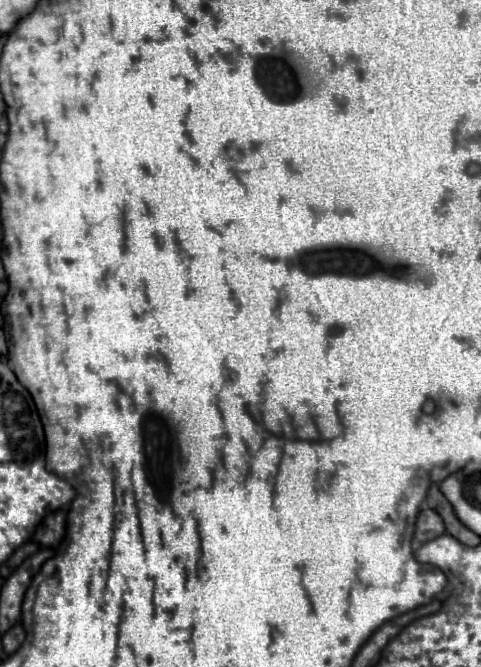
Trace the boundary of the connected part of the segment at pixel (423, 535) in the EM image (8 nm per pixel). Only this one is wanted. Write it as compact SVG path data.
M424 508L418 516L414 538L420 540L420 542L428 542L428 540L434 540L436 536L440 536L444 532L446 532L446 528L444 528L444 522L442 522L440 514L432 508Z

